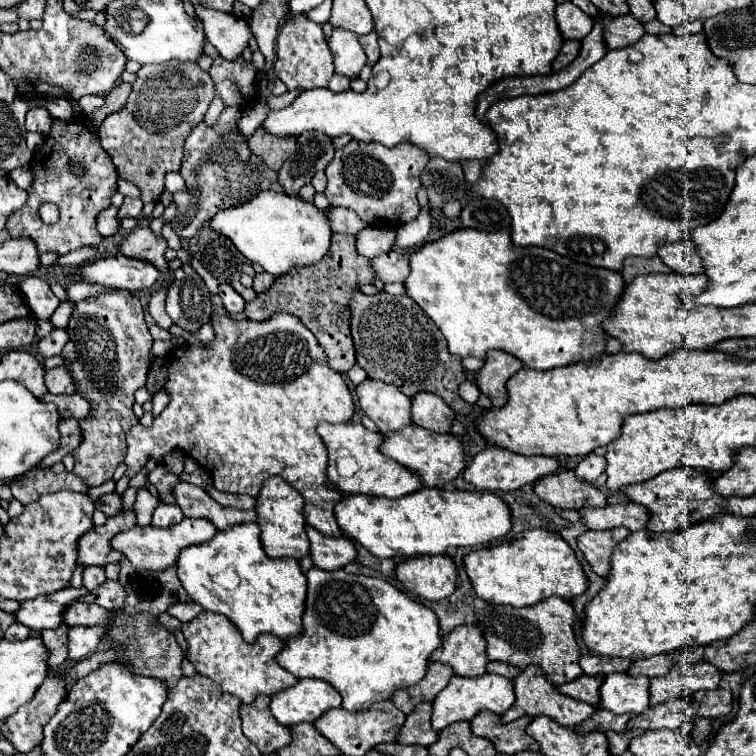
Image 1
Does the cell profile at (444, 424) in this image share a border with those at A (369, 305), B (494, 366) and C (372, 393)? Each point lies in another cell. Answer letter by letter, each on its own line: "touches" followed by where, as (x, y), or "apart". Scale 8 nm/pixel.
A: touches (439, 396)
B: apart
C: touches (410, 409)

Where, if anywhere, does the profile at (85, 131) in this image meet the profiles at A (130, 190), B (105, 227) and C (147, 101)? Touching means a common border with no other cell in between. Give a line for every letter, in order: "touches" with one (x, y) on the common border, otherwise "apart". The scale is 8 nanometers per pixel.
A: touches (116, 184)
B: touches (97, 218)
C: touches (106, 152)

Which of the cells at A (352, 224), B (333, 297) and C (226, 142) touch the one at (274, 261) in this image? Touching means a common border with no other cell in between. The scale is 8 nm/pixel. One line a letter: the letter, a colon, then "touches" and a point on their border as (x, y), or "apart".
A: touches (327, 222)
B: touches (311, 263)
C: touches (243, 203)

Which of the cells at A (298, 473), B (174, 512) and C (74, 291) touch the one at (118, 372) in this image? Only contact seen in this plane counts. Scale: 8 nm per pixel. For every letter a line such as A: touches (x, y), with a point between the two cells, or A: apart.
A: touches (126, 441)
B: apart
C: touches (92, 296)

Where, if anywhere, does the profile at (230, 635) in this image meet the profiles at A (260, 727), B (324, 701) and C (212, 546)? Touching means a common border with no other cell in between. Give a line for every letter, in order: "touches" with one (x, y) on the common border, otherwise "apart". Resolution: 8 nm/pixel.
A: touches (255, 697)
B: touches (284, 689)
C: touches (240, 631)

